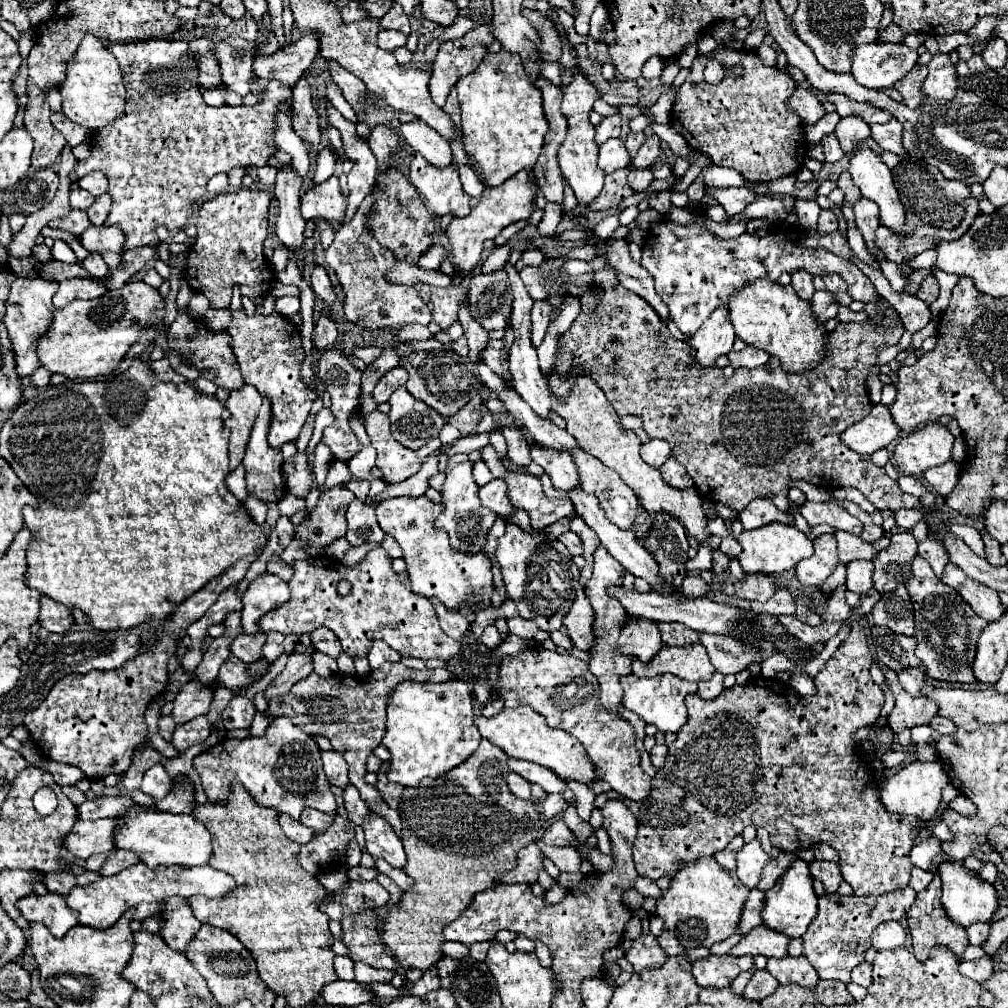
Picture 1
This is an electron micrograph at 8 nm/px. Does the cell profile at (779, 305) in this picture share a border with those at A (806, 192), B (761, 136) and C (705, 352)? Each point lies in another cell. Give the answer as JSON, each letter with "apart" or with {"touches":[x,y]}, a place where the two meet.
{"A":"apart","B":"apart","C":{"touches":[730,321]}}

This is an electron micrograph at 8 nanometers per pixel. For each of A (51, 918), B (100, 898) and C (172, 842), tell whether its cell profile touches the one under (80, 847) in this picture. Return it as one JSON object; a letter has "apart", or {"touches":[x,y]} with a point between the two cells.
{"A":"apart","B":"apart","C":{"touches":[114,833]}}

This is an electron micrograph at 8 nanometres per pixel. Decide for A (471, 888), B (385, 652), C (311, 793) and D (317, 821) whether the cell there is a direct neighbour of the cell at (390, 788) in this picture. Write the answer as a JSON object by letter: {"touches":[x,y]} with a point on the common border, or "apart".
{"A":{"touches":[401,798]},"B":"apart","C":"apart","D":"apart"}

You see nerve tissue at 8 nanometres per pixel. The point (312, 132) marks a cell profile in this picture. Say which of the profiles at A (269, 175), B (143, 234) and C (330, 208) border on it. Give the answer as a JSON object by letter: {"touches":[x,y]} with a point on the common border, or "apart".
{"A":"apart","B":{"touches":[291,96]},"C":"apart"}

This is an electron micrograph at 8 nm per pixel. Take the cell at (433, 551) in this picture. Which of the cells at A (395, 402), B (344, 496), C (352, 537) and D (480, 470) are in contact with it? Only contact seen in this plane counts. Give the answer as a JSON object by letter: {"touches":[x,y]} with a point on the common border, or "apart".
{"A":"apart","B":"apart","C":{"touches":[377,519]},"D":"apart"}

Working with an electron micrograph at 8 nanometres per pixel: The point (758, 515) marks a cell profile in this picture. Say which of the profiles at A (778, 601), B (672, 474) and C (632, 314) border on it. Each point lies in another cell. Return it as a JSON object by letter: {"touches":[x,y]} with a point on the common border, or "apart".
{"A":"apart","B":"apart","C":{"touches":[771,502]}}

